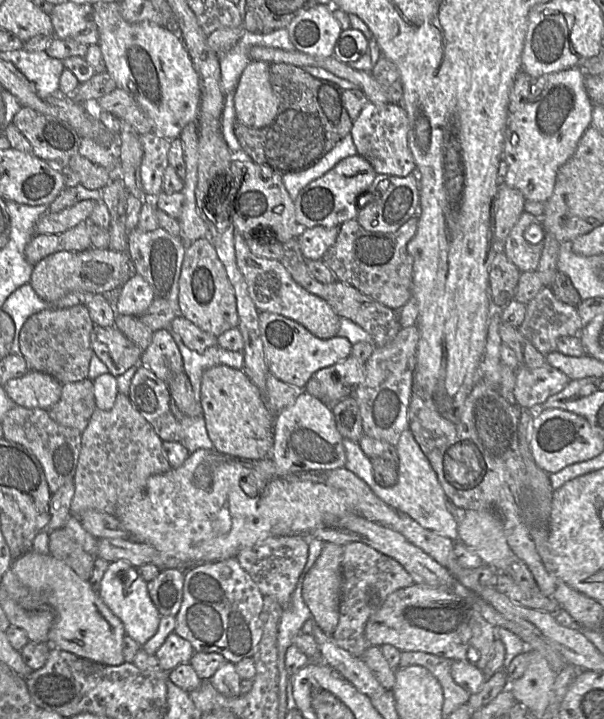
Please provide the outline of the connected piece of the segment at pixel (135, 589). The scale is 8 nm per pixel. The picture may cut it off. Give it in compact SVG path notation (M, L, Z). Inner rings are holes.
M124 559L109 563L97 588L97 592L108 608L122 621L127 635L140 646L145 644L157 632L161 615L152 602L147 581L138 572L138 568Z

